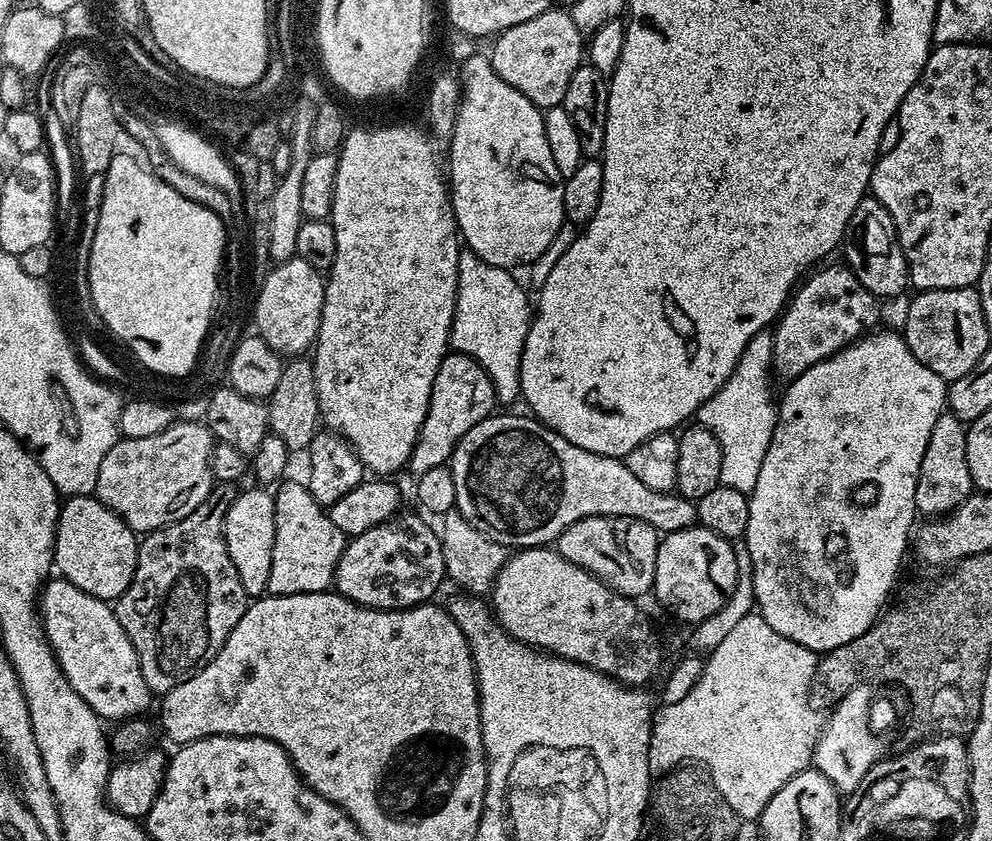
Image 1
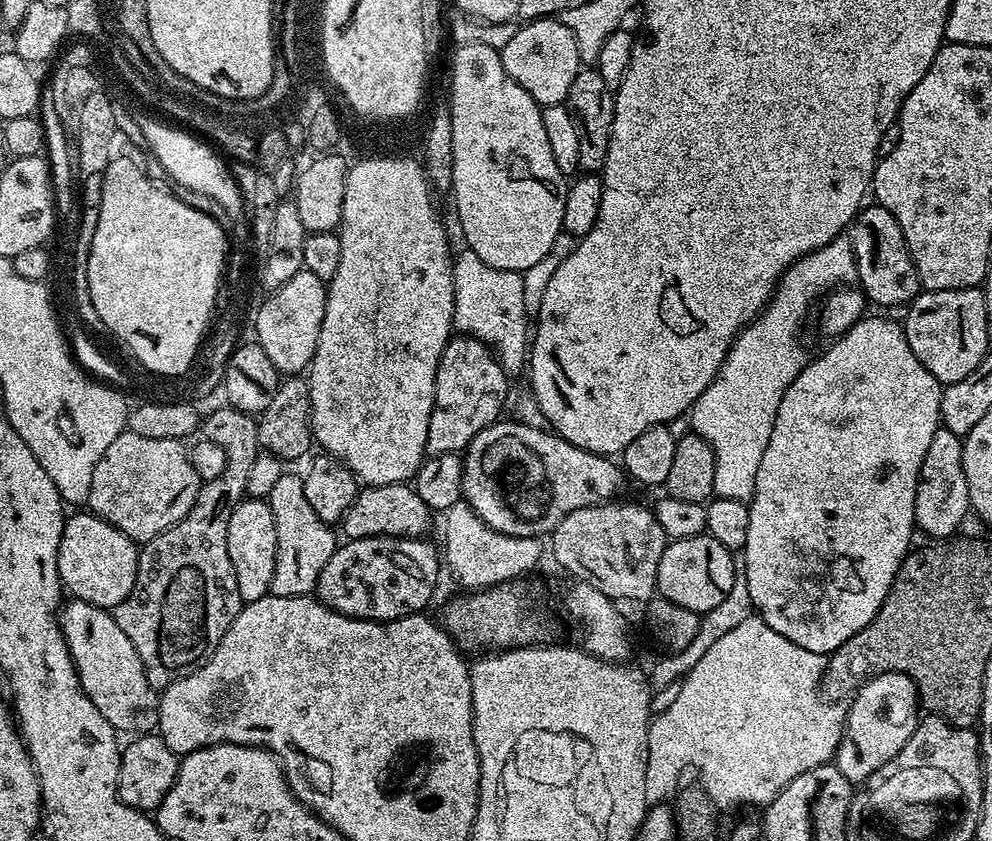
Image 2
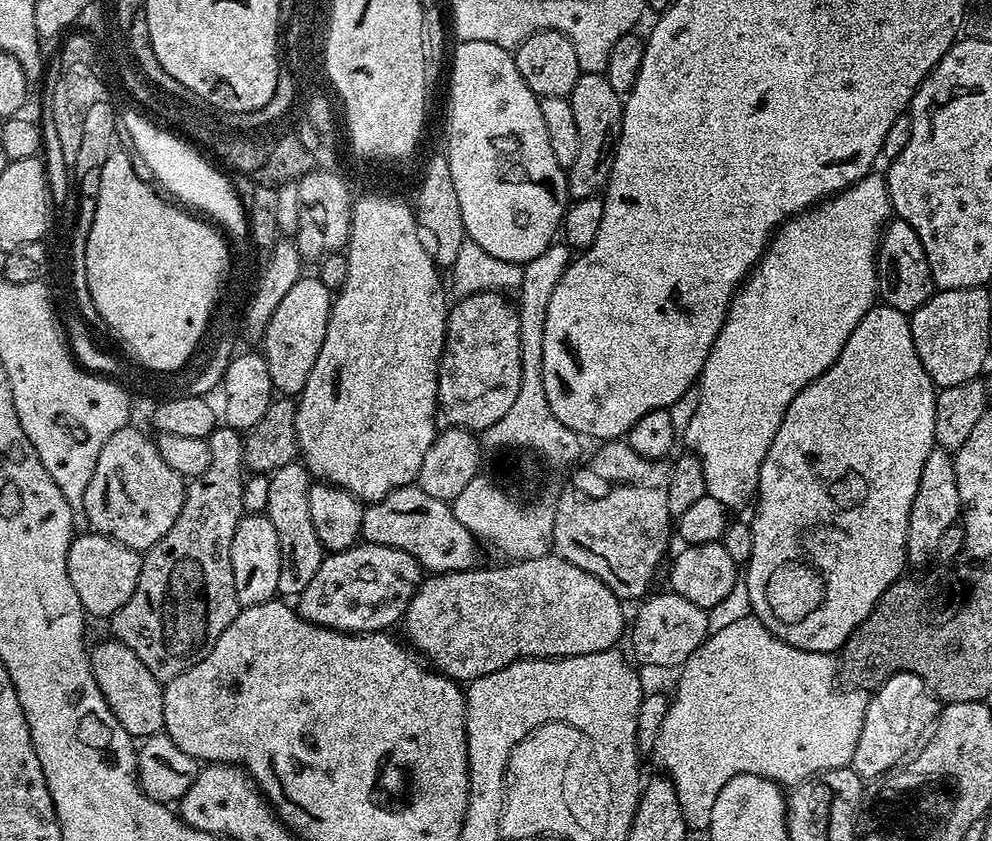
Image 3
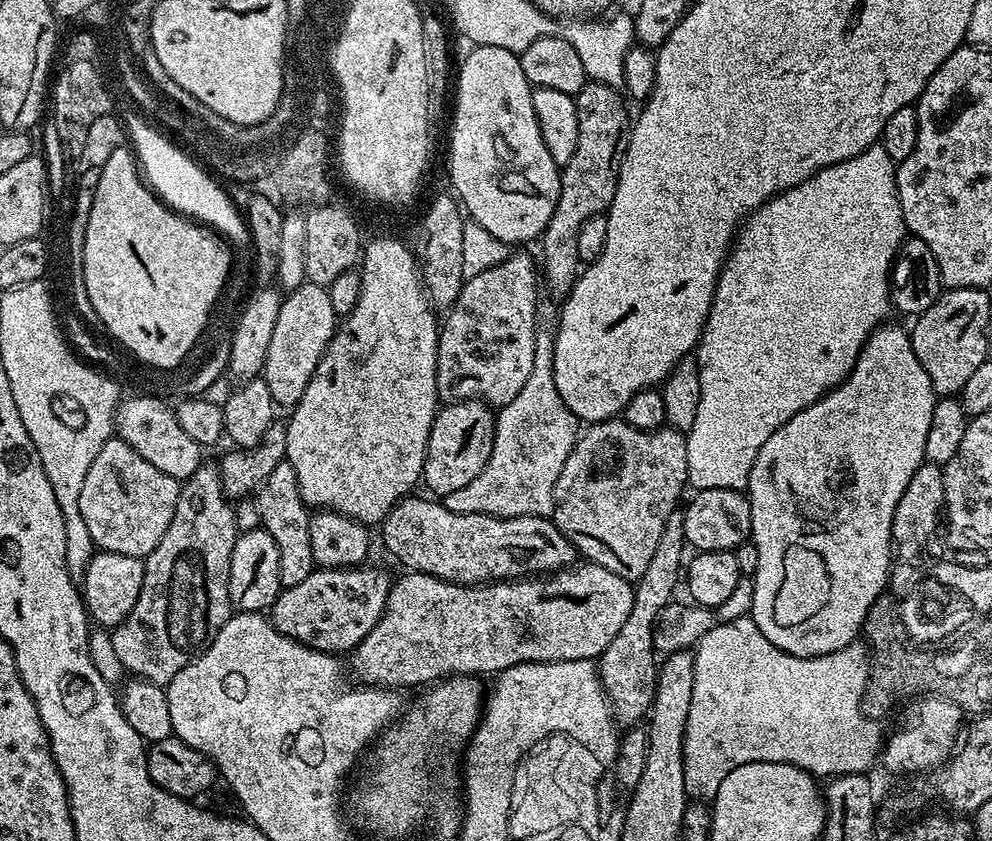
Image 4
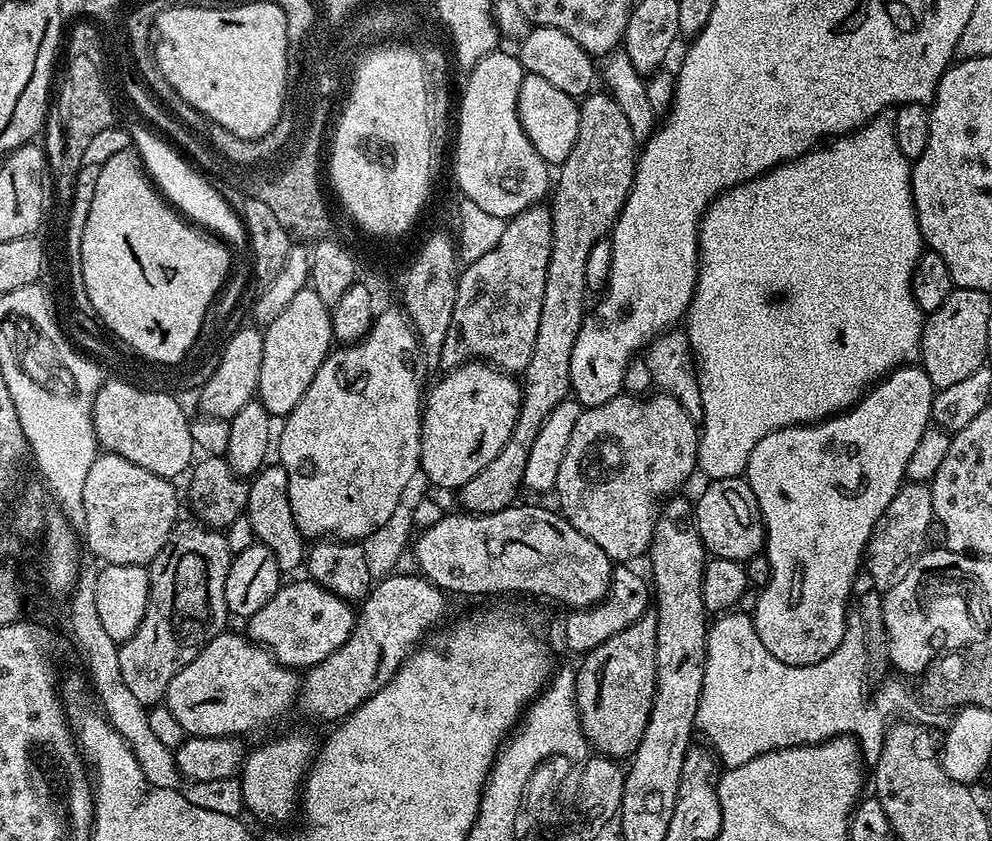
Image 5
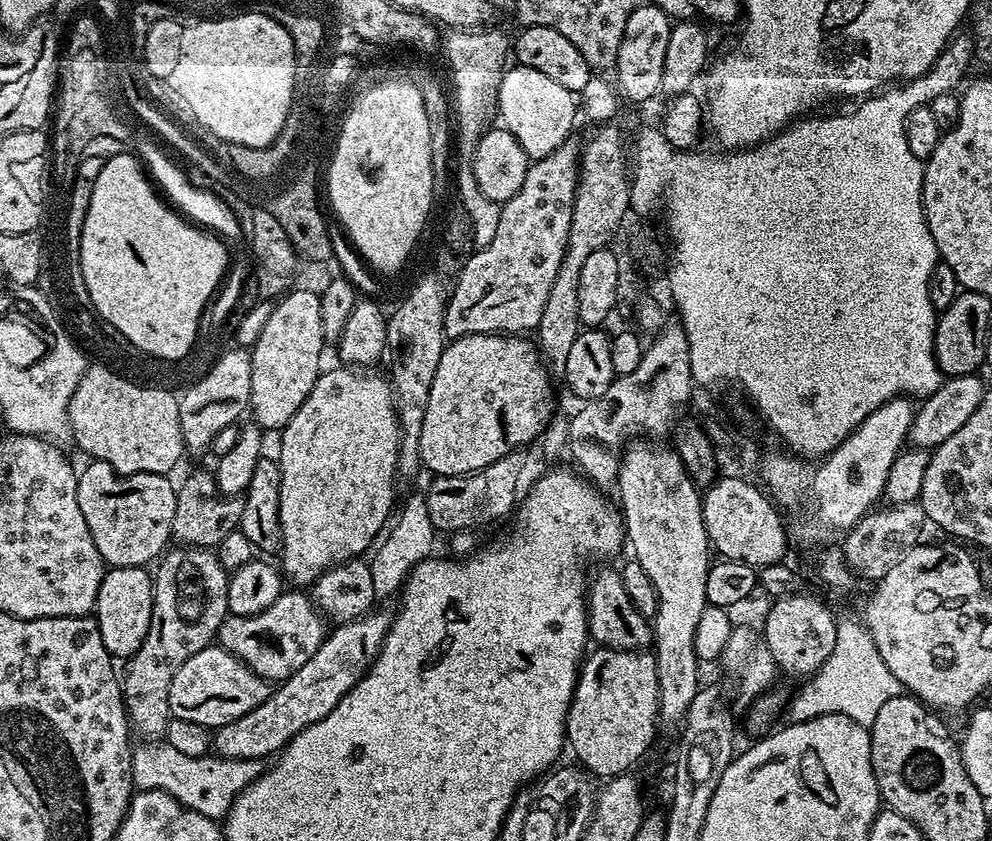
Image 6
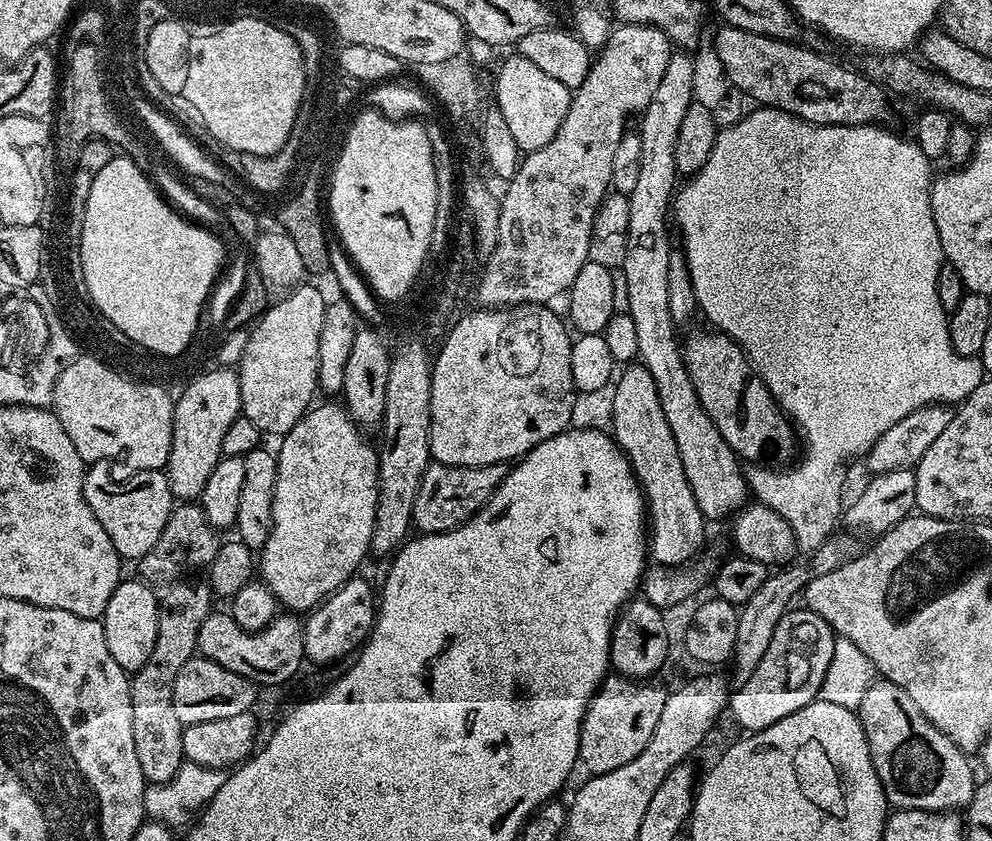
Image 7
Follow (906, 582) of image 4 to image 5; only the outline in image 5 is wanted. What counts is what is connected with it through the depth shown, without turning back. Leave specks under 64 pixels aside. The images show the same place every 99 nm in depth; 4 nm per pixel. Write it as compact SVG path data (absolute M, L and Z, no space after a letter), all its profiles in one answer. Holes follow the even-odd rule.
M905 482L900 485L898 494L894 494L894 498L890 502L890 506L886 506L886 510L878 518L878 522L874 526L871 538L868 539L868 550L866 553L866 572L872 575L872 580L877 589L881 593L886 593L894 586L898 586L898 582L902 582L905 574L912 569L912 563L917 557L925 551L924 543L928 540L928 530L934 526L934 517L932 515L932 489L928 484L914 484Z

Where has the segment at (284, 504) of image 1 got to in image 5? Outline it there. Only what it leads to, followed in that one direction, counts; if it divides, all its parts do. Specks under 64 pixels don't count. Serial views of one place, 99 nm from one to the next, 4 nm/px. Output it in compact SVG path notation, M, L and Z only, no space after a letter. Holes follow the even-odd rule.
M278 462L269 463L251 477L248 484L248 507L246 515L250 526L254 526L257 541L274 554L281 573L288 574L306 560L306 537L300 533L294 522L294 510L290 510L290 494L286 470Z

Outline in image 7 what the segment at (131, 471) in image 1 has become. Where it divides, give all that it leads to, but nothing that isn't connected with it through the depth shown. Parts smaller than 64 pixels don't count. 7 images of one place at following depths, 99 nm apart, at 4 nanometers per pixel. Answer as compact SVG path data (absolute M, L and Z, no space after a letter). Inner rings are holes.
M96 462L84 473L84 497L94 510L94 518L102 522L102 530L114 542L114 550L125 561L138 562L152 549L154 542L162 538L166 522L174 507L174 497L168 485L167 475L163 471L135 472L130 478L116 480L109 465Z

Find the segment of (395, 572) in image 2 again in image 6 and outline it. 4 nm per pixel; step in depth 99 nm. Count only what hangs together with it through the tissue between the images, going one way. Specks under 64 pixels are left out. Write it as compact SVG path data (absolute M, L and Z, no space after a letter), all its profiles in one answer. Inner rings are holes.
M285 590L262 614L253 616L229 615L222 622L216 640L234 658L238 658L254 674L269 682L283 682L302 665L310 662L311 656L322 646L326 635L325 617L312 603L312 597L304 590Z

